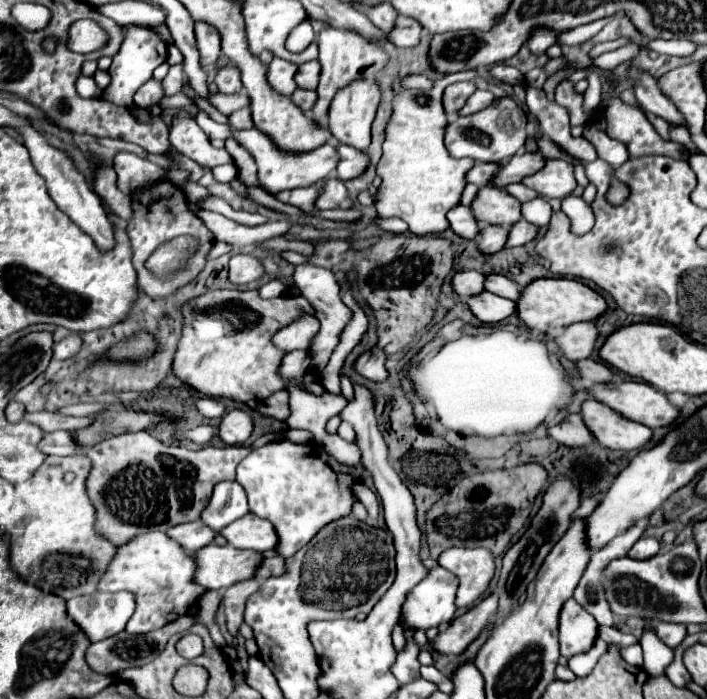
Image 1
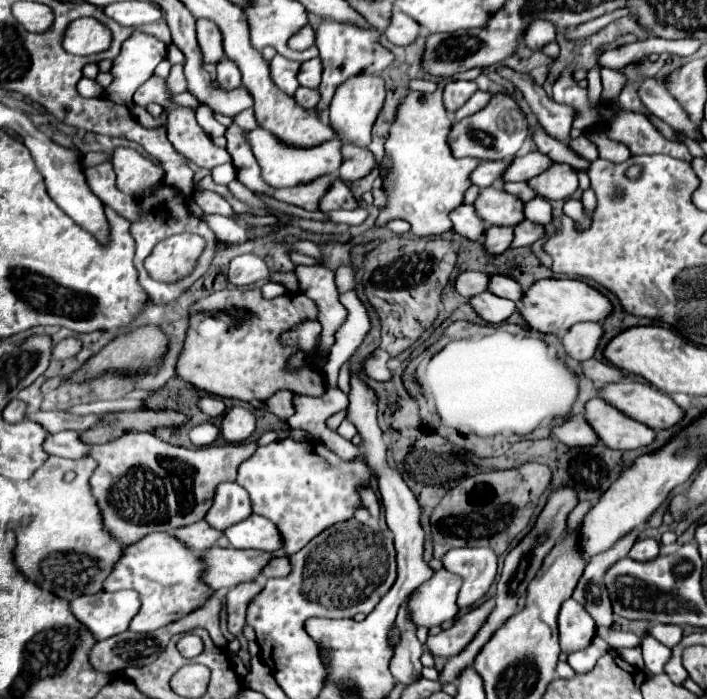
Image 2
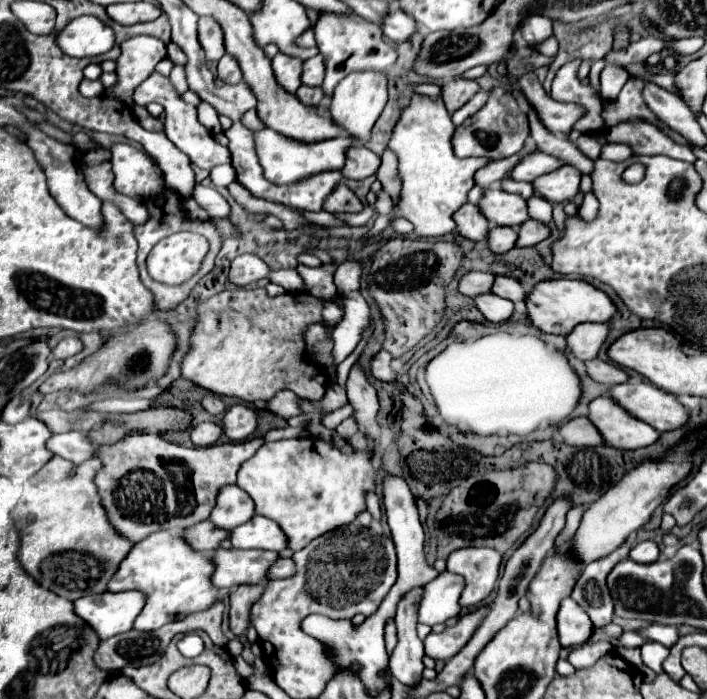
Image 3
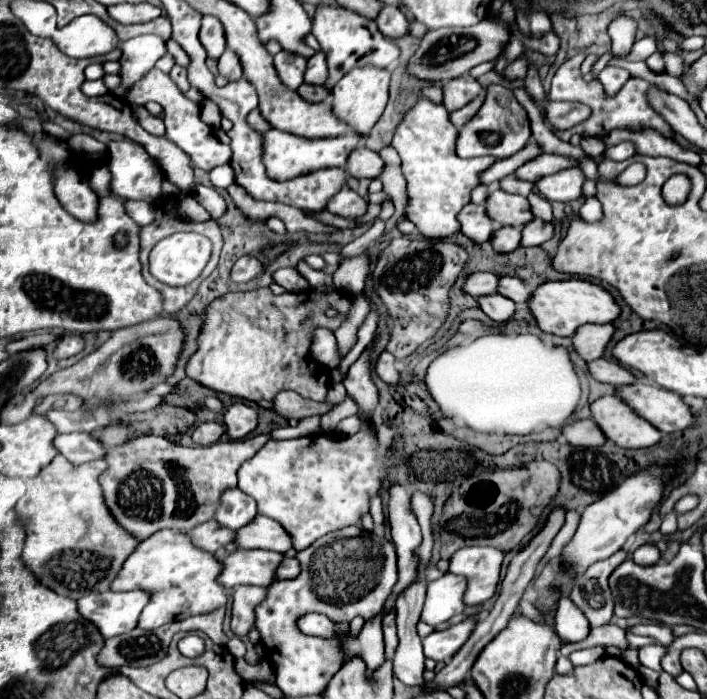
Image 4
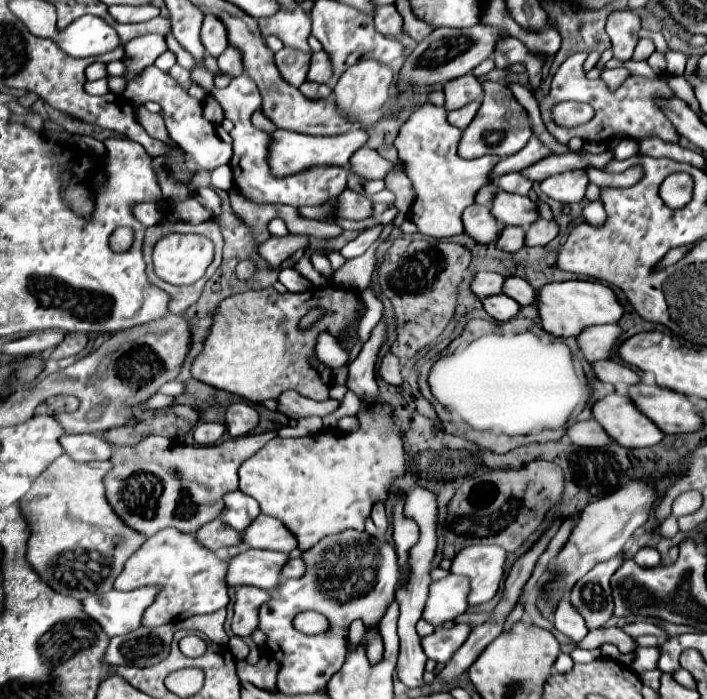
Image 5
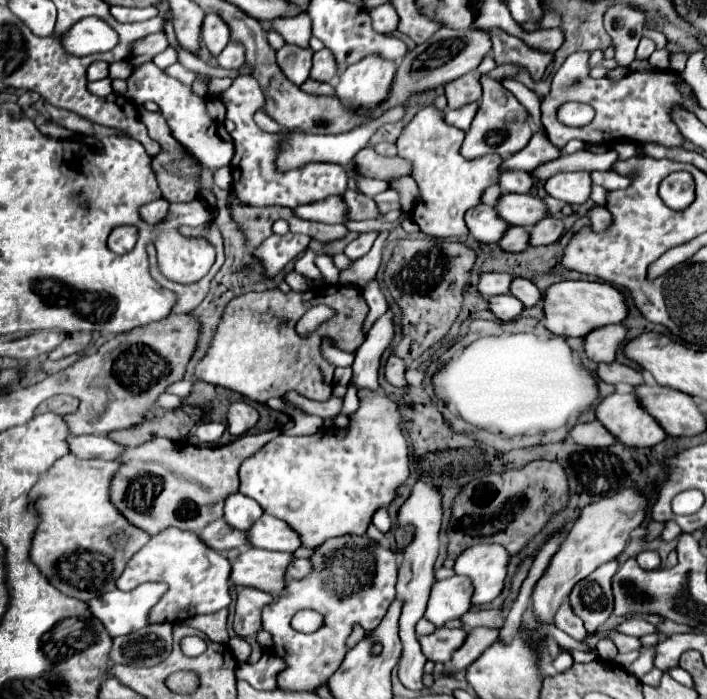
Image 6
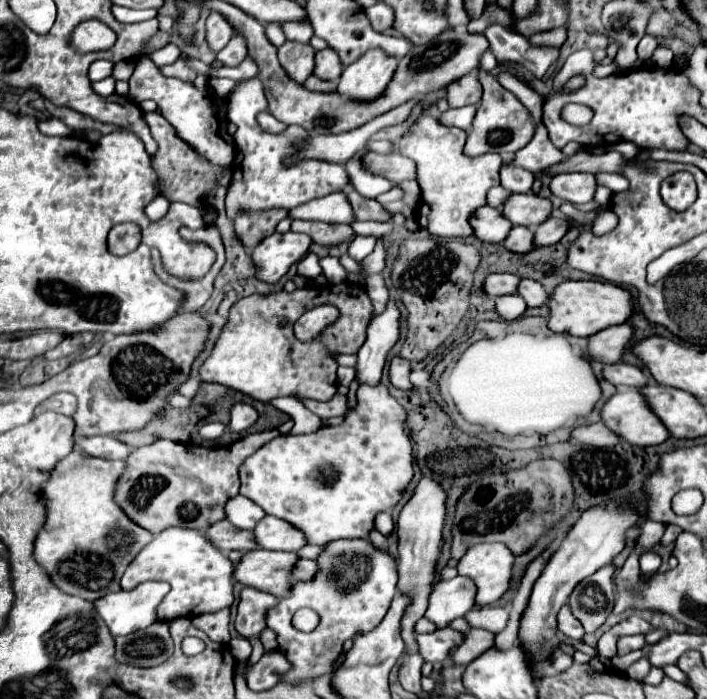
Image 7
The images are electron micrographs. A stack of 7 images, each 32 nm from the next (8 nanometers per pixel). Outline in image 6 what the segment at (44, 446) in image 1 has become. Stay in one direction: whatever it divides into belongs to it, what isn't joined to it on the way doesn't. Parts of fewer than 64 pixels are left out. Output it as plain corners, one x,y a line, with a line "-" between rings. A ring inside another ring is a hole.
68,436
66,440
70,446
70,454
74,452
76,458
102,458
102,460
114,460
120,450
124,450
120,444
112,442
106,436

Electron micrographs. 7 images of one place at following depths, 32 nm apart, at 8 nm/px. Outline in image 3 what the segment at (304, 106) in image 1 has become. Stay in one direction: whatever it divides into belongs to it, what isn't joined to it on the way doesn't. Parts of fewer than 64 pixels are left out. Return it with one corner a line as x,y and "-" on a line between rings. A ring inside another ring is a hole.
300,86
296,90
296,98
304,104
304,106
318,106
322,100
322,92
320,88
308,88
308,86

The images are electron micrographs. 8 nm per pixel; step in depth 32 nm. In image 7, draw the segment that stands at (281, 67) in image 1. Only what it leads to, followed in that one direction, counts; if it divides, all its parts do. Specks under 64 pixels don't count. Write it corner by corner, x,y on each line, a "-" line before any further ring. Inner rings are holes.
286,42
278,50
278,60
286,74
298,82
304,84
304,80
312,74
314,68
314,48
310,44
296,44
296,42

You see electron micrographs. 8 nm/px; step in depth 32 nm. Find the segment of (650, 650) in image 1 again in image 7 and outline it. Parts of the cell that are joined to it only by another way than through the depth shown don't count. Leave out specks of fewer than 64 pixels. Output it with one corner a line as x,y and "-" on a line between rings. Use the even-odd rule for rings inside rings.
644,656
644,658
640,658
638,662
634,662
634,664
626,670
626,674
628,674
630,678
634,678
634,680
642,680
642,678
650,672
650,668
652,668
652,664
650,664
648,656

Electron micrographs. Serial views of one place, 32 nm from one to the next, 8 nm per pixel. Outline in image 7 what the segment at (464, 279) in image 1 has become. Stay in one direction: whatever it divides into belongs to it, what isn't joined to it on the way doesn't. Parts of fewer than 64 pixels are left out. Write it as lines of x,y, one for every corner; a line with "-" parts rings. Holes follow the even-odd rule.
488,274
484,278
482,288
490,298
502,296
502,294
514,294
518,280
520,276
514,276
514,274

